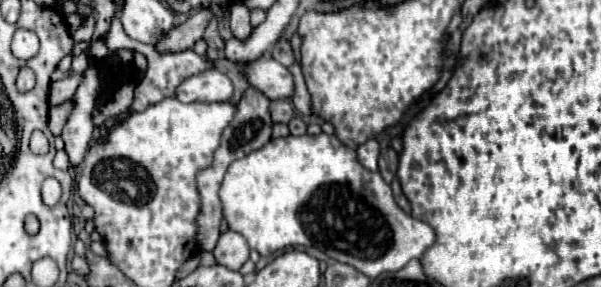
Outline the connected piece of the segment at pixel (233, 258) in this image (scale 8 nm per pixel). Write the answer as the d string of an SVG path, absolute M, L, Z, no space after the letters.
M228 230L220 236L220 240L214 248L214 256L216 256L218 264L222 264L230 270L240 270L250 256L250 248L242 234Z

